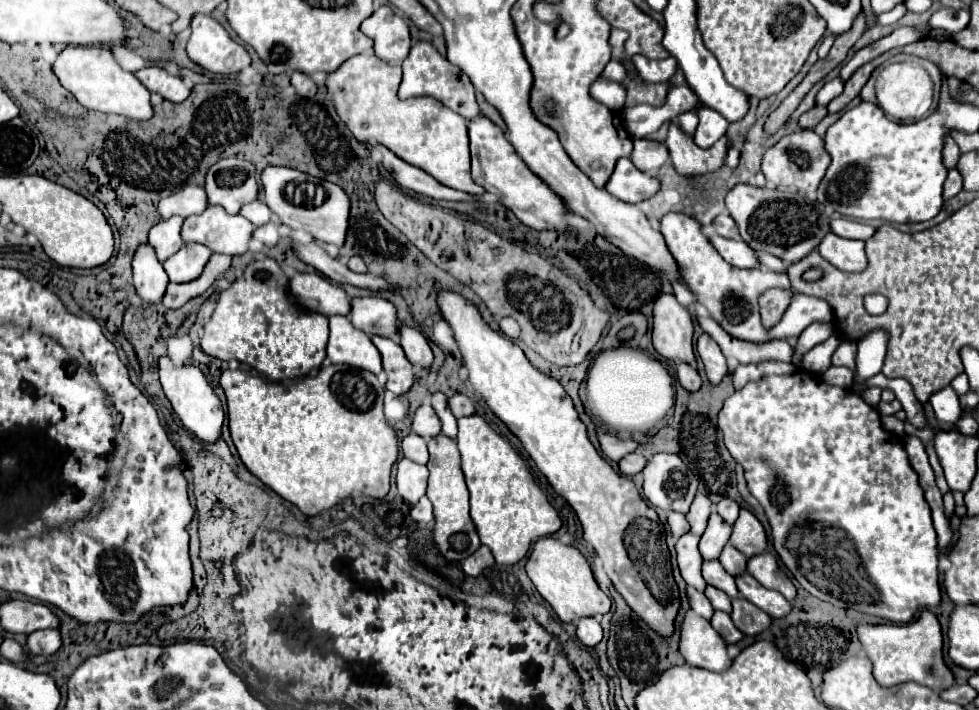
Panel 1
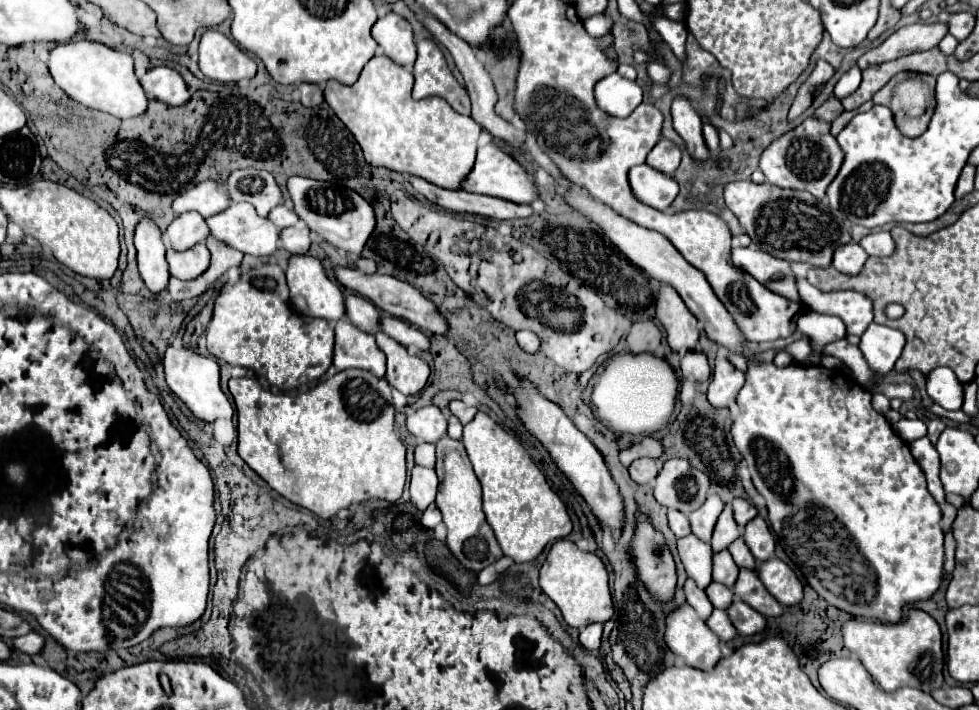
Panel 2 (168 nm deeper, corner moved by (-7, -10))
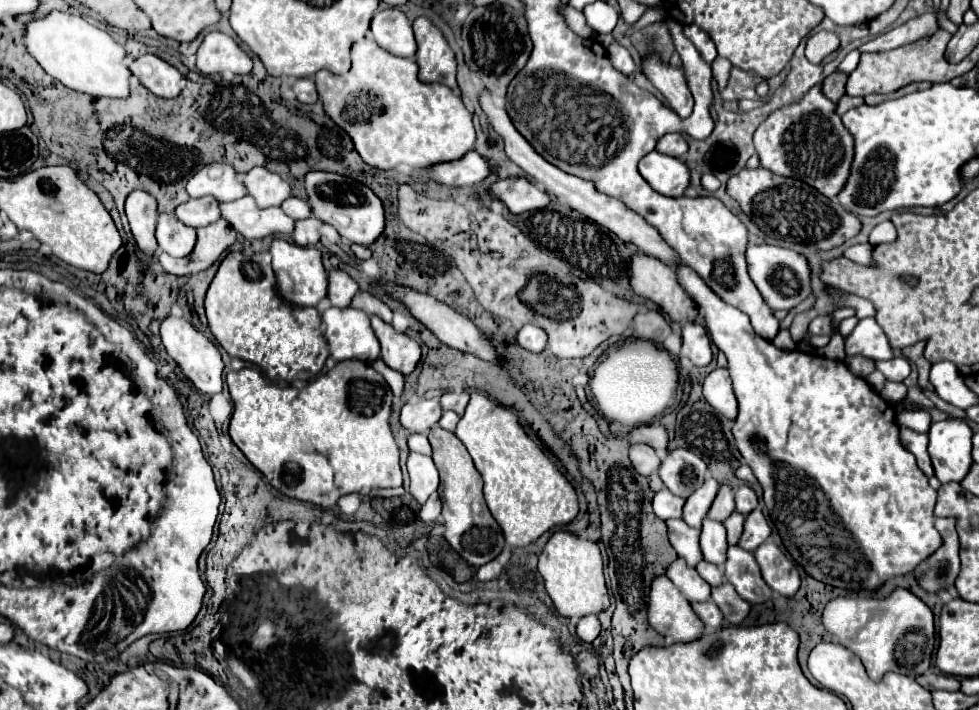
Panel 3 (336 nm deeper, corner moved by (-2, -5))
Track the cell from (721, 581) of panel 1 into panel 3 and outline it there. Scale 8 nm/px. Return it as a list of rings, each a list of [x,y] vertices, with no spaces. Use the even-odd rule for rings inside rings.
[[[704,519],[702,525],[702,533],[700,533],[700,549],[704,553],[704,559],[712,565],[718,565],[720,569],[726,563],[726,529],[722,523],[712,521],[712,519]]]

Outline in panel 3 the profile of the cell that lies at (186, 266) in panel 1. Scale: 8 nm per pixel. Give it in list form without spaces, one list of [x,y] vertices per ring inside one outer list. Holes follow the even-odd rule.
[[[172,213],[158,215],[156,239],[164,253],[172,257],[188,257],[196,245],[196,231],[180,223]]]

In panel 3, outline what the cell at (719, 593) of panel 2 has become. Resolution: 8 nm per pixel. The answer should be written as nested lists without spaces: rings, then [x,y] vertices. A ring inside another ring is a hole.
[[[700,561],[698,567],[696,567],[696,571],[698,571],[698,575],[700,575],[710,587],[718,587],[718,585],[724,583],[724,573],[722,573],[722,569],[718,569],[716,565],[712,565],[712,563],[708,563],[708,561]]]

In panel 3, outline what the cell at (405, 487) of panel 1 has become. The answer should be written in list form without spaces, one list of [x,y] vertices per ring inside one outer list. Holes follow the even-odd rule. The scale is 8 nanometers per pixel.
[[[410,453],[408,457],[408,473],[410,473],[410,493],[418,503],[424,503],[438,489],[438,469],[428,455]]]

